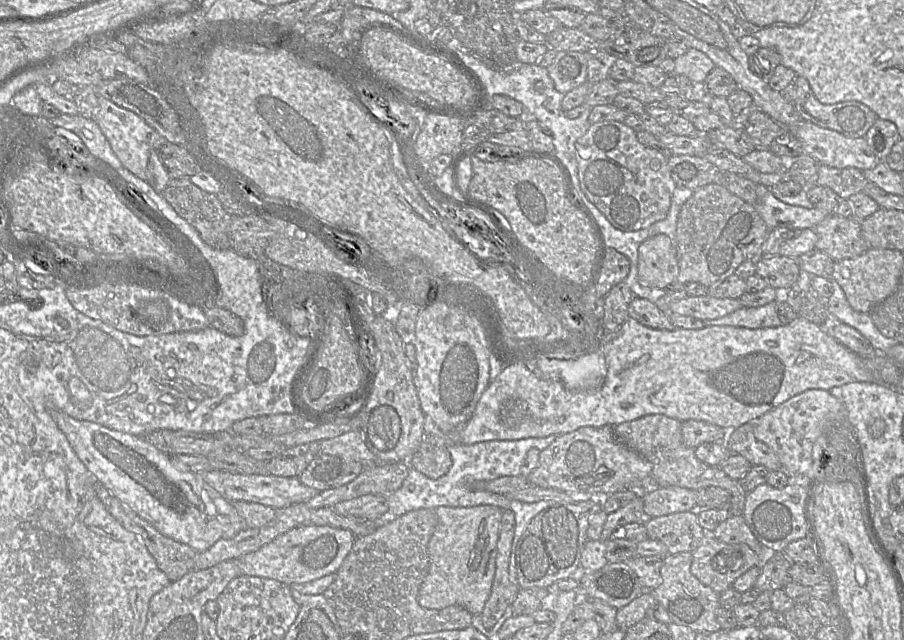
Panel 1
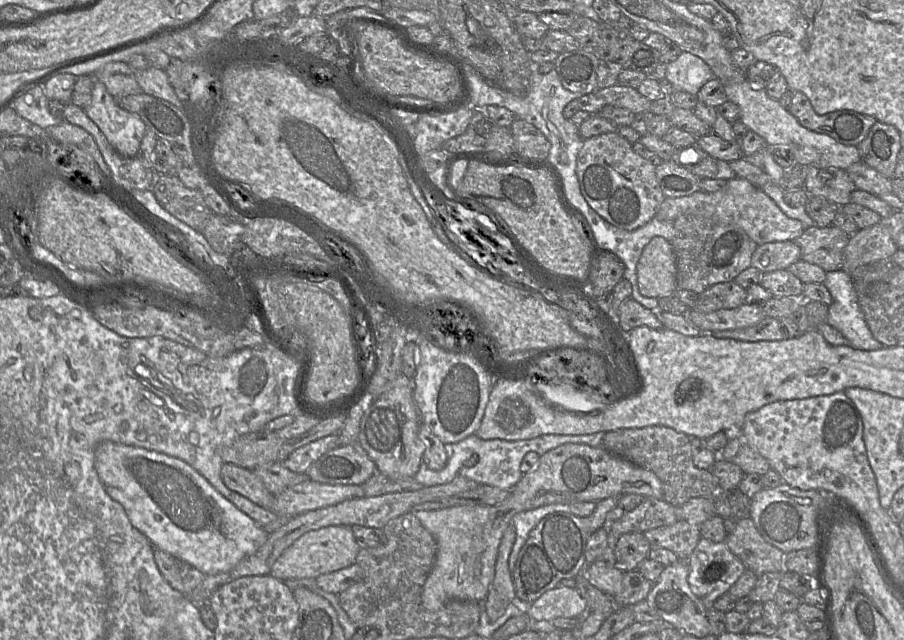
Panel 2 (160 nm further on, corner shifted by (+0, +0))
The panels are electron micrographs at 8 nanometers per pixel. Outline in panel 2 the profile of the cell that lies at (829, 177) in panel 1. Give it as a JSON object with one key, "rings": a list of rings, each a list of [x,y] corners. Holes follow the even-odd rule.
{"rings":[[[816,166],[807,168],[805,190],[810,196],[824,197],[843,207],[850,203],[851,194],[856,189],[846,170]]]}

